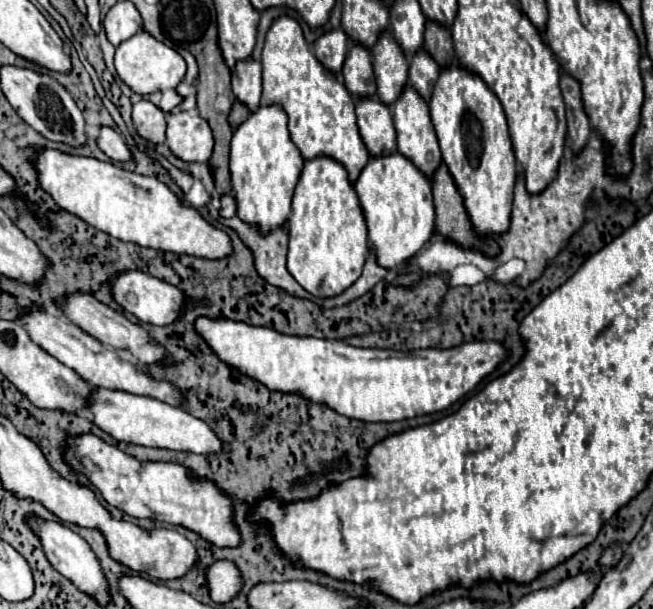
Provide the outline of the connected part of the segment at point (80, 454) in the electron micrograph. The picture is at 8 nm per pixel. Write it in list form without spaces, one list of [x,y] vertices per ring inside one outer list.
[[[96,435],[68,439],[64,457],[74,469],[82,471],[96,489],[100,489],[108,505],[114,505],[132,517],[148,517],[186,527],[216,547],[240,547],[242,543],[240,529],[234,523],[232,497],[214,481],[200,475],[190,475],[190,469],[180,463],[138,461],[118,447],[104,443]]]

